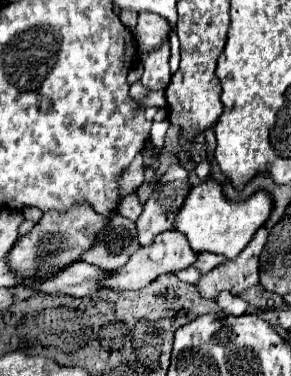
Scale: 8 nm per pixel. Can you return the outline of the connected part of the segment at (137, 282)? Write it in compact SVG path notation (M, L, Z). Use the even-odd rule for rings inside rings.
M178 230L164 232L164 234L156 236L156 240L150 246L140 248L140 252L136 252L132 256L132 260L128 260L128 264L124 264L124 268L114 270L114 276L108 278L104 282L104 286L112 288L112 290L140 290L140 288L148 286L160 274L178 272L178 270L184 270L184 268L192 266L198 260L198 256L200 256L200 252L194 252L190 248L190 244L188 244L184 234L180 234Z

